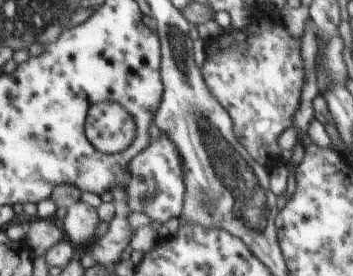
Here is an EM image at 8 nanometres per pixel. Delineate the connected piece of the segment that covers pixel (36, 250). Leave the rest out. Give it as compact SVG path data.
M34 219L26 225L26 243L30 247L31 255L39 258L45 255L50 247L63 240L65 233L59 223L49 219Z

